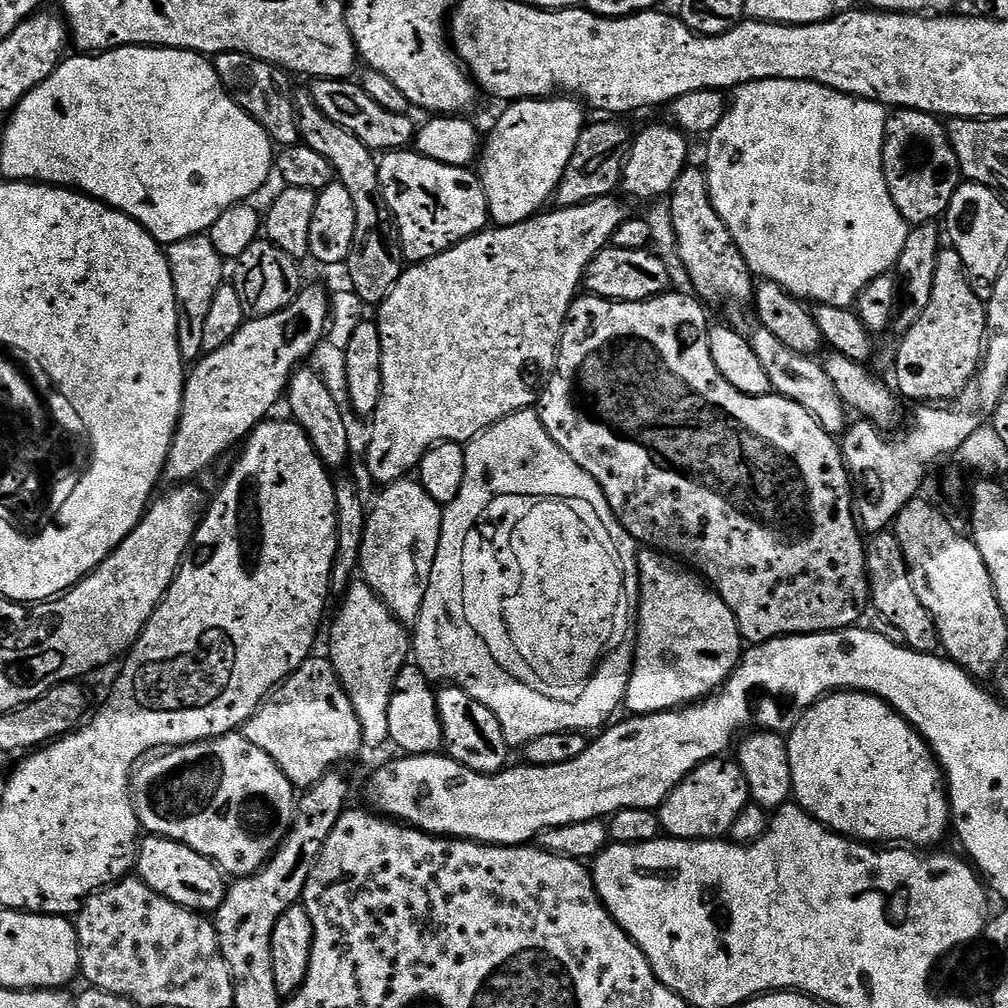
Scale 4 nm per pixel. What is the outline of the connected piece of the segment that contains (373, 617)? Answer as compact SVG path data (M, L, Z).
M363 578L353 579L341 600L344 601L340 604L340 613L332 628L332 645L327 655L358 715L364 748L370 750L384 744L386 746L389 741L387 715L390 694L398 674L410 660L410 632L388 609L380 593L375 592Z

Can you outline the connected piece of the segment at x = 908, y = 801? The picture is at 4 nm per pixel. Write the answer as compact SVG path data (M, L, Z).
M833 692L824 697L813 706L809 708L807 712L804 713L804 717L799 720L792 729L790 735L787 737L788 742L788 761L790 762L790 774L792 775L792 790L794 793L795 803L799 804L804 811L809 812L814 819L817 820L819 824L825 824L828 828L832 829L834 832L840 833L842 836L847 836L850 840L858 840L861 842L867 842L873 846L879 845L881 842L899 842L904 846L920 846L916 844L932 844L928 846L936 846L940 839L944 835L949 835L950 832L950 809L948 806L948 790L946 787L946 777L943 772L940 770L940 763L936 760L936 755L933 754L932 749L929 748L927 742L925 742L924 737L919 736L916 733L915 728L912 727L910 722L906 722L904 719L899 716L898 713L893 710L892 707L885 700L879 700L878 697L873 696L870 692Z

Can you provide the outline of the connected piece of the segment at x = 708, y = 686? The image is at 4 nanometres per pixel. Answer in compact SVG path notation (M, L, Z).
M640 550L634 556L634 563L640 581L640 598L634 612L632 673L624 695L627 711L637 716L671 712L713 695L727 682L742 655L740 628L730 606L695 571L663 552Z

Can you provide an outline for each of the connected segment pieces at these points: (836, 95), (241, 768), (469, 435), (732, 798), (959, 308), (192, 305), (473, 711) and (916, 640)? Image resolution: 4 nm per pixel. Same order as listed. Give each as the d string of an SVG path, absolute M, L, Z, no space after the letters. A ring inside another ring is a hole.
M759 80L753 84L742 84L735 89L728 113L706 137L706 175L714 210L718 210L722 222L726 222L726 230L730 230L738 250L742 250L742 258L746 258L753 277L778 282L778 286L785 288L801 302L812 300L811 302L816 304L852 308L860 291L871 280L895 269L902 254L902 246L906 243L910 225L902 218L898 206L894 206L894 198L890 198L890 190L886 186L884 131L888 125L888 117L889 113L883 104L876 104L872 100L858 100L855 96L847 96L845 92L836 92L832 88L809 80Z
M243 734L157 751L132 774L132 805L141 829L190 846L190 850L213 860L221 872L232 878L252 876L276 853L292 826L297 799L297 789L292 787L286 774L282 774L276 763Z
M615 195L603 196L569 208L556 206L553 207L553 212L544 210L517 224L489 226L434 258L405 267L394 290L390 290L390 294L378 306L380 317L375 321L382 338L382 398L370 420L372 437L368 440L368 472L380 486L405 479L411 473L408 472L411 468L412 471L419 469L420 459L435 444L464 444L473 440L479 432L485 432L490 426L497 424L505 416L513 416L515 412L531 409L539 401L542 389L547 386L548 379L556 369L564 323L573 300L581 291L584 271L600 251L611 245L614 230L618 230L618 226L622 226L622 222L629 219L630 212L627 206L616 199Z
M717 758L699 764L660 804L661 829L674 840L714 840L731 833L734 818L750 803L748 783L735 759Z
M950 246L941 247L930 306L922 310L914 324L907 325L905 332L908 333L901 338L900 349L896 352L895 391L905 401L955 401L964 392L963 388L971 385L978 375L987 330L985 301L974 294L962 258L958 258Z
M207 234L182 238L167 245L166 255L170 274L174 282L176 306L180 309L183 320L178 326L178 350L185 362L195 362L205 355L202 346L203 325L214 302L214 294L226 283L224 276L225 257L214 250L214 242Z
M444 686L437 691L438 714L440 723L444 725L443 751L454 762L466 766L470 770L493 776L496 772L502 772L509 767L508 751L510 745L506 734L502 734L502 726L482 702L470 698L466 690Z
M885 530L875 533L867 541L868 553L866 566L868 567L868 594L871 607L891 626L902 630L904 644L916 652L935 653L940 648L940 635L936 629L934 618L922 602L918 602L918 594L914 594L908 563L902 554L902 546L898 542L895 531Z

